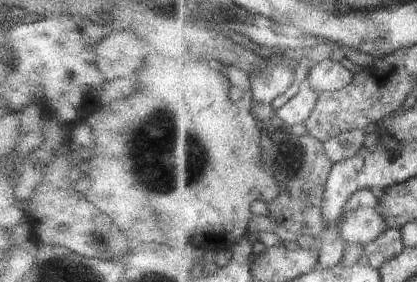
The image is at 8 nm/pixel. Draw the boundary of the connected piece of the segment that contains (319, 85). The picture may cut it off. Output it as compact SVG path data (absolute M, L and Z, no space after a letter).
M323 59L311 69L308 81L310 88L321 93L347 87L353 81L353 75L340 61Z

